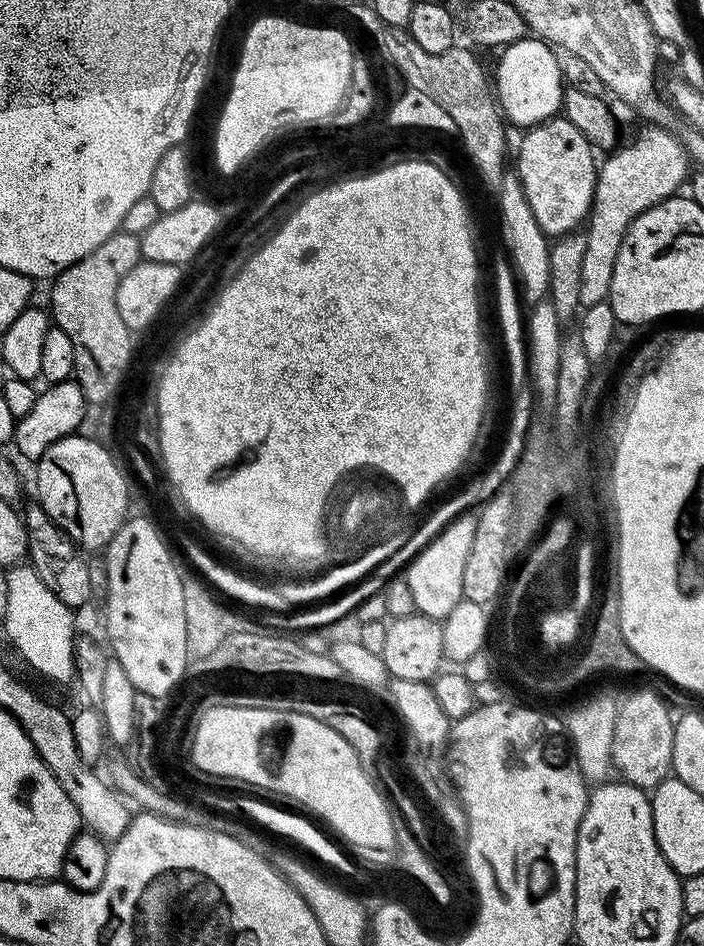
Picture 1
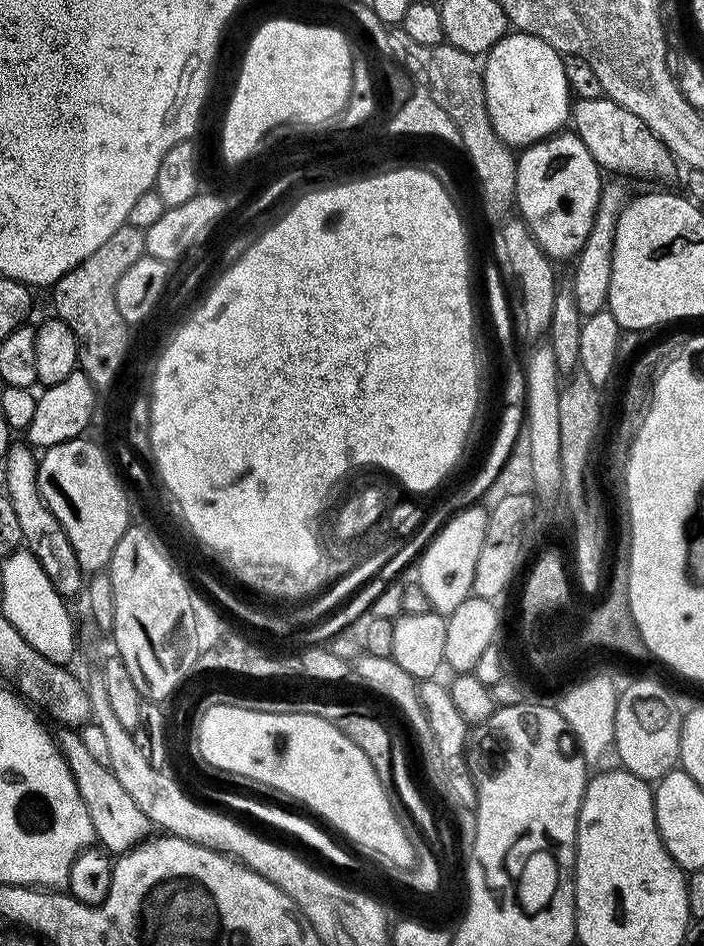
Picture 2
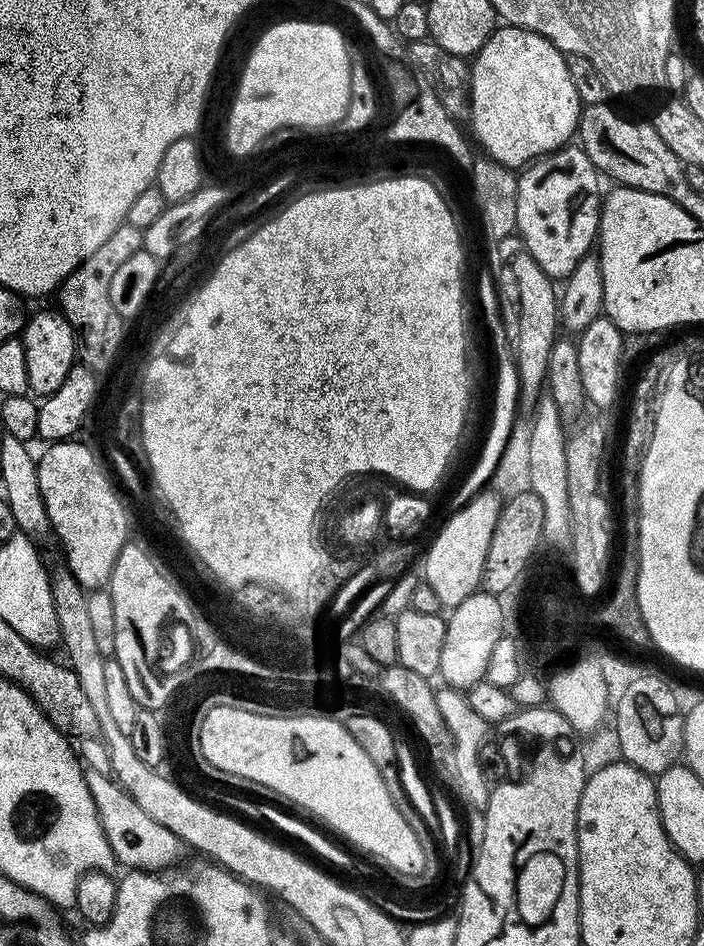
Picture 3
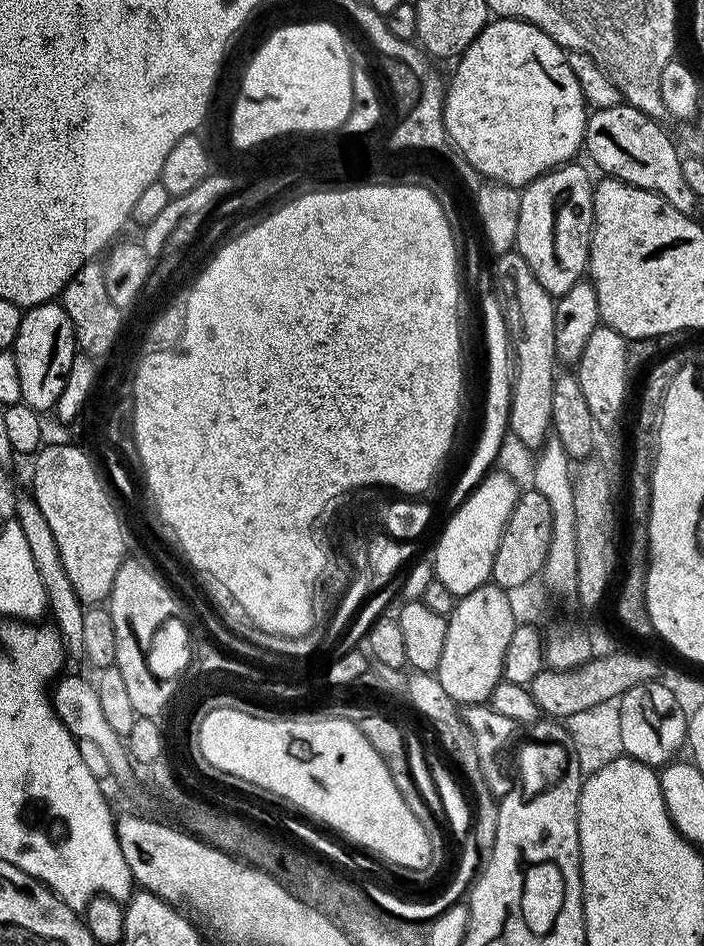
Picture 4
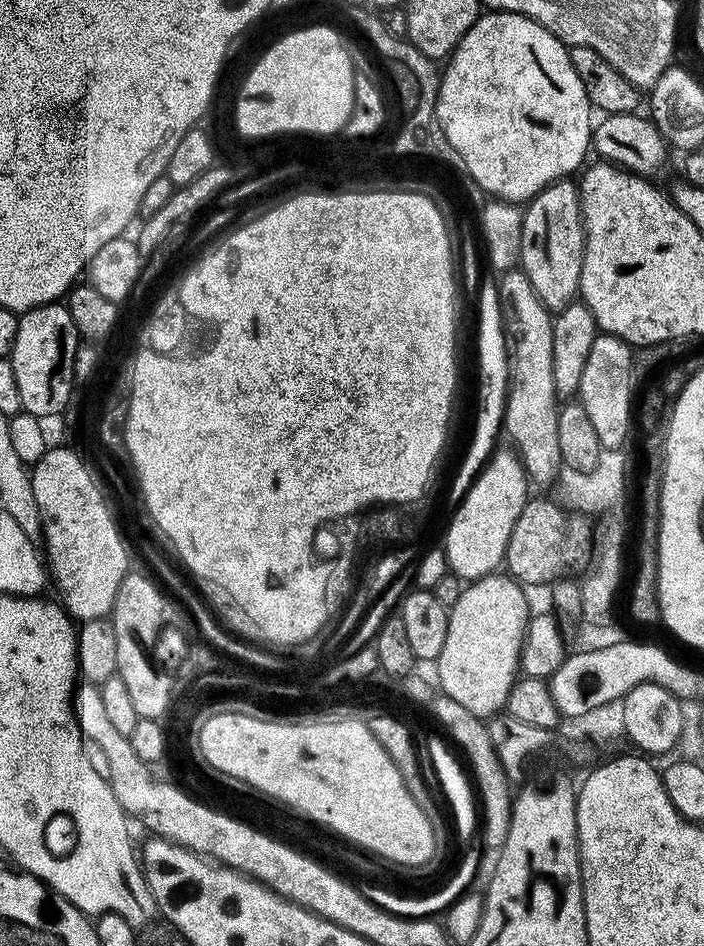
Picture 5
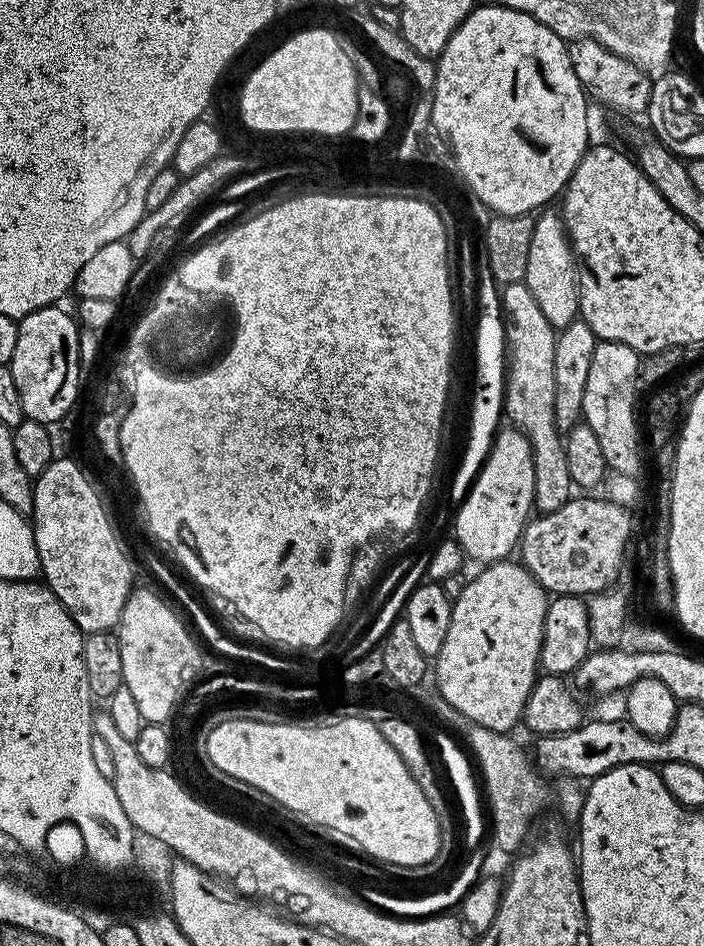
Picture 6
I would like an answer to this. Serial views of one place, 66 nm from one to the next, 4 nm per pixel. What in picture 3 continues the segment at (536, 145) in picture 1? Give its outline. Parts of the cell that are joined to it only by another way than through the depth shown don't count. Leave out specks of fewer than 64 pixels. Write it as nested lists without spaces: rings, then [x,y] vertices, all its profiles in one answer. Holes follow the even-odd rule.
[[[579,146],[555,148],[519,173],[515,231],[549,280],[567,280],[574,266],[593,251],[592,243],[602,228],[600,183],[602,177],[594,162]]]

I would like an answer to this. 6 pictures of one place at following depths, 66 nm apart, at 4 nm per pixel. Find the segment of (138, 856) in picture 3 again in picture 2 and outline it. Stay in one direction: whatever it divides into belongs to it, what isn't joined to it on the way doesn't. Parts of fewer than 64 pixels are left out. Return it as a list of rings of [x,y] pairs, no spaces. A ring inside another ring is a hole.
[[[61,727],[59,732],[60,753],[70,766],[70,774],[78,786],[78,794],[82,794],[82,802],[86,802],[86,810],[90,814],[90,822],[96,831],[99,847],[109,854],[123,854],[132,851],[137,844],[142,844],[149,839],[150,823],[146,814],[122,788],[108,765],[94,762],[94,758],[87,752],[82,742],[79,731]]]

